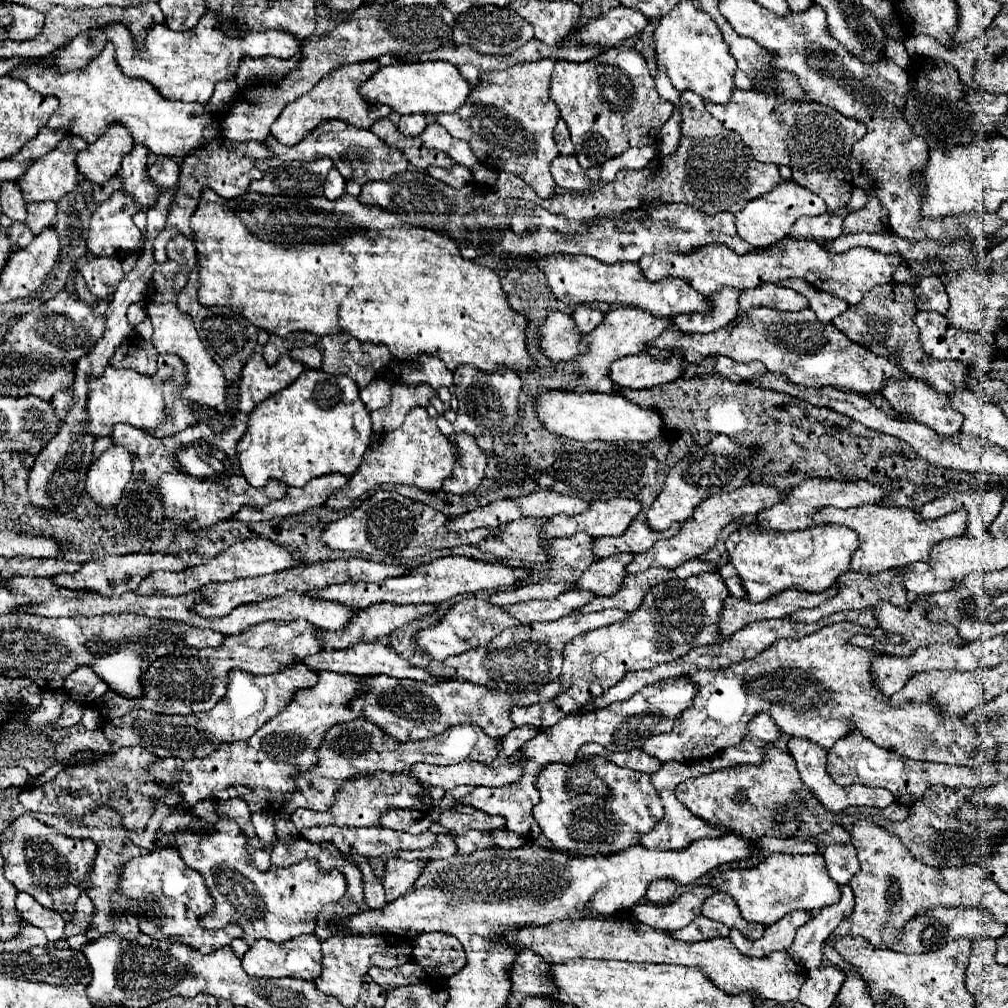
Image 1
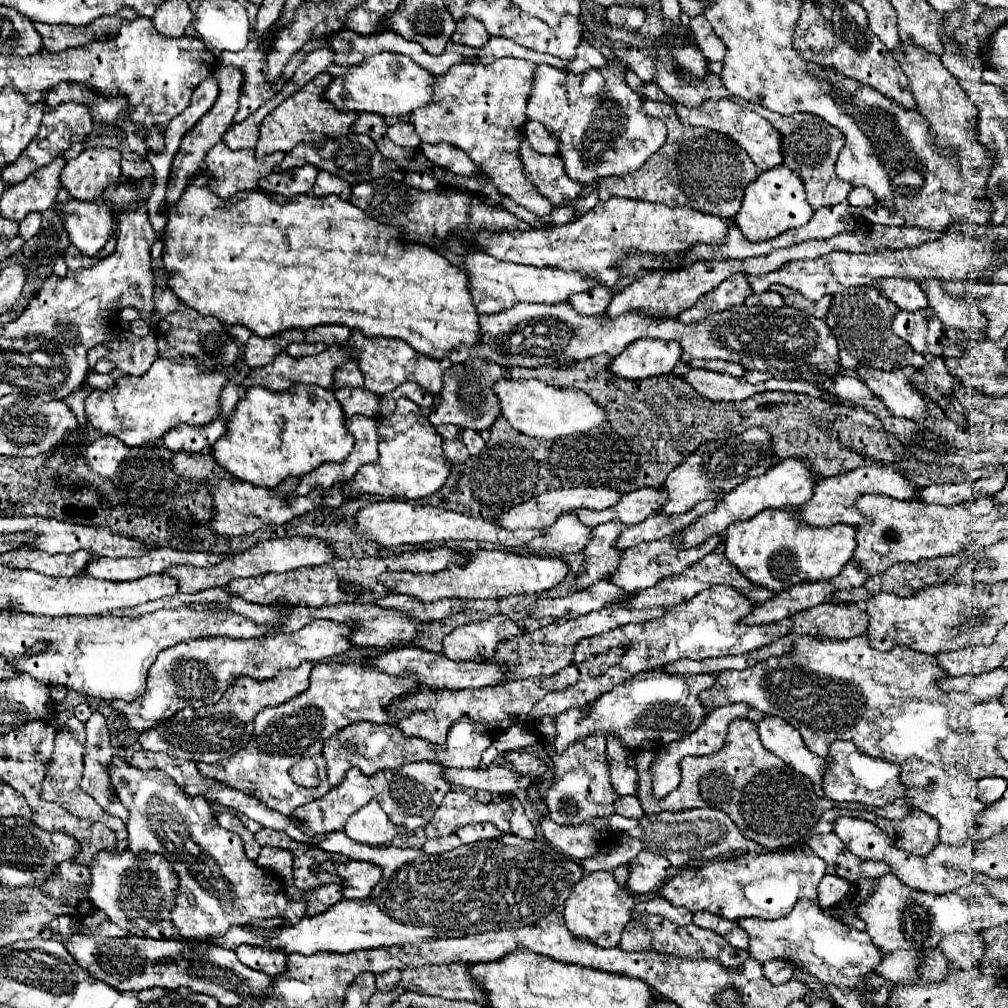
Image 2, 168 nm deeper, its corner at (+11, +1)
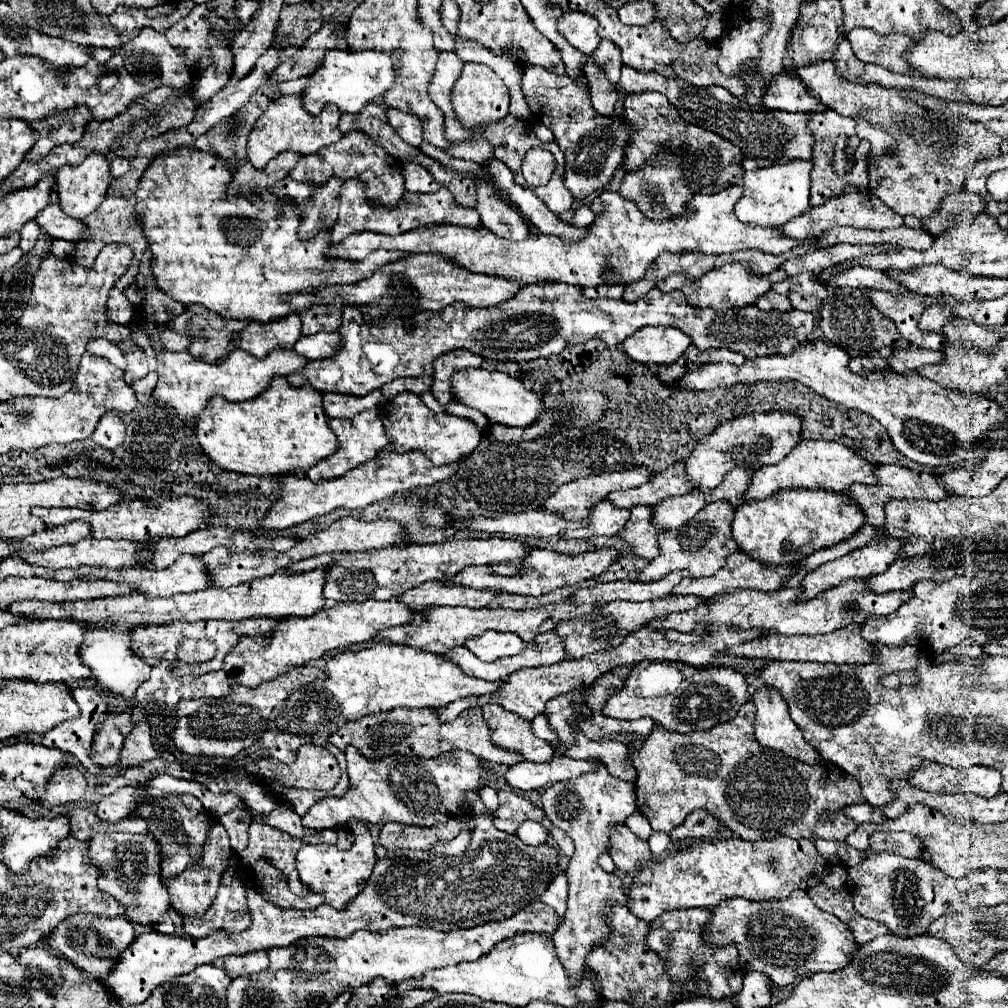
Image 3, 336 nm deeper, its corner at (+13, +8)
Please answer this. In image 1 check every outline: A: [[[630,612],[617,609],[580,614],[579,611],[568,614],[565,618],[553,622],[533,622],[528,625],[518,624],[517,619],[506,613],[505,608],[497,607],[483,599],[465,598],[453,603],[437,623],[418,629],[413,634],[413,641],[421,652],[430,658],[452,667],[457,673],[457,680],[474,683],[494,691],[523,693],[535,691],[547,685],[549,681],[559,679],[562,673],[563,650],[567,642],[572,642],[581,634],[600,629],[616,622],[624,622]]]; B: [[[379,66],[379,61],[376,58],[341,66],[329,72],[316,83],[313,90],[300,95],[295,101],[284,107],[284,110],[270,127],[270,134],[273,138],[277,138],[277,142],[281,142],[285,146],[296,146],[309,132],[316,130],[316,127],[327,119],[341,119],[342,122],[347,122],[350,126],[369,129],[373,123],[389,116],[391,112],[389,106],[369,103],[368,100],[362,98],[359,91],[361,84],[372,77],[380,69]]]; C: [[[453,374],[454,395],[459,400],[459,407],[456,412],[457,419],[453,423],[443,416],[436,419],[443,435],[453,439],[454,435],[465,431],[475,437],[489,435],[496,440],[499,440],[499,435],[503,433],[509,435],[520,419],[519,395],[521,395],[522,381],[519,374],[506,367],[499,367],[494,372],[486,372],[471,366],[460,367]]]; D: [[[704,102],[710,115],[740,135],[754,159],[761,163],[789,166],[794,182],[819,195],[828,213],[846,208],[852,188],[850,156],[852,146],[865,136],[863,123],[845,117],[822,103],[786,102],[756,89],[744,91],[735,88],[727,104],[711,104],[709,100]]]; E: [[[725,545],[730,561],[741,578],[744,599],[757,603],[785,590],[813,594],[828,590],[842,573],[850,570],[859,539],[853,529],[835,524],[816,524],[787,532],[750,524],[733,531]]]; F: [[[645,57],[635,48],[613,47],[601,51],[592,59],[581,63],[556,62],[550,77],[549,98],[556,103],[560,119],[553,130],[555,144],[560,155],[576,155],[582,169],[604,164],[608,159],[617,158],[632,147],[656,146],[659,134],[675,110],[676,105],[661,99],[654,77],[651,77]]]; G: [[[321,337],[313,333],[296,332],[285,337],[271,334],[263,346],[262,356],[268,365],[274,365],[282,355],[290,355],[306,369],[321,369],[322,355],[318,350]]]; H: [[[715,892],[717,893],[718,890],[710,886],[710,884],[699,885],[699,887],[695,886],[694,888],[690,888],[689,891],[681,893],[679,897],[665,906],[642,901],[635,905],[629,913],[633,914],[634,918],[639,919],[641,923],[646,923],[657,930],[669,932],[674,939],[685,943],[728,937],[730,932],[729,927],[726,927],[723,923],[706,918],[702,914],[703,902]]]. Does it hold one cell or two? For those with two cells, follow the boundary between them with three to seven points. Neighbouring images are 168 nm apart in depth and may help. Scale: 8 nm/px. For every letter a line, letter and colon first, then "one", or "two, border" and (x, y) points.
A: two, border (518, 624), (505, 628), (487, 644), (475, 646), (458, 654), (450, 654), (441, 661)
B: one
C: one
D: one
E: one
F: two, border (560, 118), (563, 119), (568, 129), (574, 153)
G: two, border (317, 345), (296, 347), (288, 354)
H: two, border (702, 914), (699, 914), (685, 926), (674, 930), (670, 934)

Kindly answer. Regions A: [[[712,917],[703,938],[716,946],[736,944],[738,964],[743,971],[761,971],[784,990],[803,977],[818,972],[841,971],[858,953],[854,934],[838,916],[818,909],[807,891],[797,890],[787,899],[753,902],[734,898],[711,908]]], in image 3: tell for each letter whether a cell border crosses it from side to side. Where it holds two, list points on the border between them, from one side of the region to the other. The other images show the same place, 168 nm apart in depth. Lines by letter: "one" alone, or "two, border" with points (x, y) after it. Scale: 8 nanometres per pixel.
A: one

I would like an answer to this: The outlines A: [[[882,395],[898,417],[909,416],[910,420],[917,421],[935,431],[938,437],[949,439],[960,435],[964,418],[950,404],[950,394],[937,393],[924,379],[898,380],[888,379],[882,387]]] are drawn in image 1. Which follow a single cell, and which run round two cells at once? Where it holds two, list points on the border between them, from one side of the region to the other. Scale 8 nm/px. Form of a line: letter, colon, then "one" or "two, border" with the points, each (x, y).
A: one

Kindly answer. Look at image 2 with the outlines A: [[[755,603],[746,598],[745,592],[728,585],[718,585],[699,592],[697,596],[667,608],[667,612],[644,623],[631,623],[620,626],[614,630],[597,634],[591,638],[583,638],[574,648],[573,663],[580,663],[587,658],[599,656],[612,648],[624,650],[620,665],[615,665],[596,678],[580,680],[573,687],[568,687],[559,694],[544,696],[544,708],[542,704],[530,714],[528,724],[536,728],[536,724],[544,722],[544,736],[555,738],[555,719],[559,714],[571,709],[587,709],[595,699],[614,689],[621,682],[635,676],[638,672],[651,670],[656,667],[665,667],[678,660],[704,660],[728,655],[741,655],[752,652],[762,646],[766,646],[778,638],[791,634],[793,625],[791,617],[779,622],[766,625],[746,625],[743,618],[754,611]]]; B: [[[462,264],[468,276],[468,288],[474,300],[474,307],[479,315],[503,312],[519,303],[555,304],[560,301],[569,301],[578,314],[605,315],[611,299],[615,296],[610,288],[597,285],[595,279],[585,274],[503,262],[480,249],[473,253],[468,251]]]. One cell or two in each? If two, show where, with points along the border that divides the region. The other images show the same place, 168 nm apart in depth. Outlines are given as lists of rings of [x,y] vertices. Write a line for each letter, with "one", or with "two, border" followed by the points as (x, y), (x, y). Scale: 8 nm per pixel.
A: one
B: two, border (595, 283), (591, 288), (575, 293), (569, 300)

